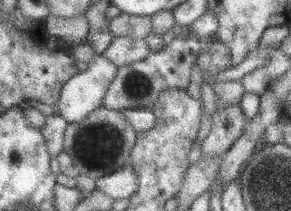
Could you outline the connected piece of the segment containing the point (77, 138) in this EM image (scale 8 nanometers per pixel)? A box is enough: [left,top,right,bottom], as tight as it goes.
[65,107,138,180]

